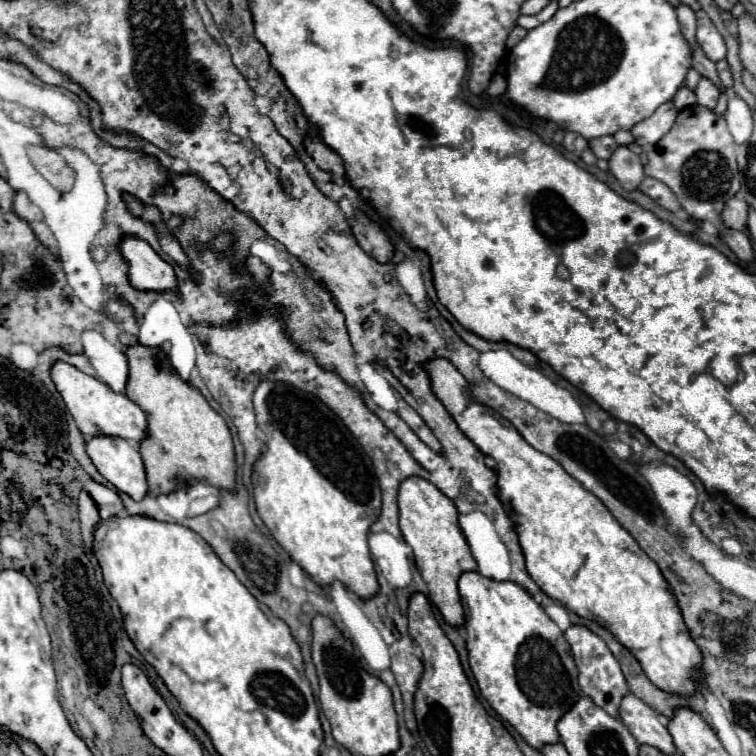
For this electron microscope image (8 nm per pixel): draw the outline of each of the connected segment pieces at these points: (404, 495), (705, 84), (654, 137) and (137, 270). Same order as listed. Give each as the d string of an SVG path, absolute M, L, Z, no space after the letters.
M410 477L400 485L398 507L400 507L400 529L404 541L414 551L416 565L430 591L430 601L438 607L448 625L452 627L464 625L464 607L458 593L458 579L462 573L478 571L478 567L460 531L456 505L430 481L422 477Z
M702 77L698 87L696 87L696 97L698 97L698 105L704 105L708 109L714 109L716 107L716 101L718 101L718 87L714 87L714 83L710 83L710 79Z
M666 101L662 103L662 107L658 107L652 117L644 119L642 123L638 123L634 129L632 129L632 135L634 135L634 141L640 145L640 147L648 147L648 145L654 145L658 143L658 139L662 139L666 135L666 131L670 131L670 127L674 125L676 121L676 107L672 101Z
M124 235L118 241L118 249L128 265L128 281L134 289L152 293L178 291L174 267L166 263L144 239Z

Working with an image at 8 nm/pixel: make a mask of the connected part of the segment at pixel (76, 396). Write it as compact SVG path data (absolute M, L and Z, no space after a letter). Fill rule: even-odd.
M58 361L52 367L52 379L56 383L56 389L60 391L68 411L72 413L78 429L82 431L84 439L92 439L98 435L108 435L108 437L122 437L122 439L132 439L132 441L144 441L148 437L146 433L146 413L130 401L126 395L112 391L108 385L102 381L78 371L76 367Z

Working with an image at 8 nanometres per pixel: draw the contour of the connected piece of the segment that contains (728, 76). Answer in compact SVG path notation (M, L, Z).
M718 61L718 75L720 75L722 85L724 85L724 87L728 87L728 89L732 89L734 79L732 79L732 73L730 73L730 67L728 67L728 63L726 63L726 61Z

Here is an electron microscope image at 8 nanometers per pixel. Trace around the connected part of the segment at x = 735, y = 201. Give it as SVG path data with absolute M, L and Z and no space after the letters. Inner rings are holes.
M732 197L722 211L722 219L724 219L726 227L732 227L736 231L744 231L746 221L748 221L748 203L738 197Z

